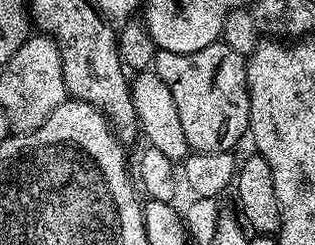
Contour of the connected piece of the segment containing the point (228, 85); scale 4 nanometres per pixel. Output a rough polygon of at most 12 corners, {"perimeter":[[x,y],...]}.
{"perimeter":[[225,42],[157,51],[190,152],[249,125],[245,62]]}

